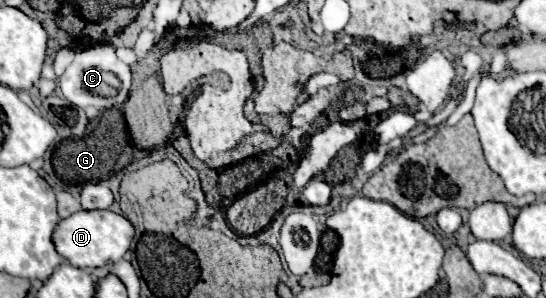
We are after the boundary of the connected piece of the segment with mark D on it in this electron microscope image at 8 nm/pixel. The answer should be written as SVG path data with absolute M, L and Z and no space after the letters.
M80 210L66 220L60 220L60 224L54 230L54 246L56 250L78 268L98 268L112 262L122 260L122 256L128 252L134 238L134 226L132 222L116 214L112 210Z

